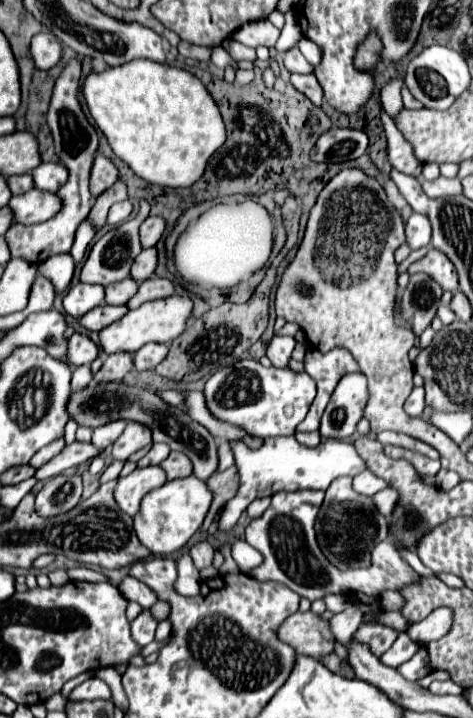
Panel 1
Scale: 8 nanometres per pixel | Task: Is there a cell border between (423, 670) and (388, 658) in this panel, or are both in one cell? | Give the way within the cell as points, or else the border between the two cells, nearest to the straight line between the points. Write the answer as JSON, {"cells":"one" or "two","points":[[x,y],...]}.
{"cells":"two","points":[[396,668],[399,668],[399,665],[402,665],[403,663],[409,661],[409,659],[411,659],[413,655],[418,654],[420,648],[424,646]]}

